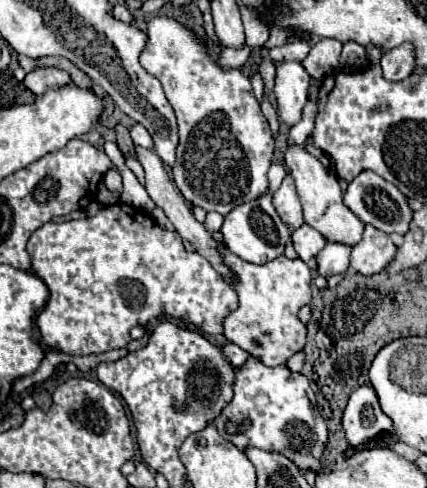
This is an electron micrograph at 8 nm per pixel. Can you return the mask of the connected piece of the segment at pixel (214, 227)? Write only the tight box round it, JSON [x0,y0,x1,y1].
[203,211,223,231]

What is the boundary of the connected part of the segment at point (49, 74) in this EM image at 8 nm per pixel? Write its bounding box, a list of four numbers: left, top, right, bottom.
[23,67,71,95]

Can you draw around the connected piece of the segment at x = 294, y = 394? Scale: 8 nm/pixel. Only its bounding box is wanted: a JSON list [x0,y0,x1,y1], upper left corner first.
[217,357,327,471]

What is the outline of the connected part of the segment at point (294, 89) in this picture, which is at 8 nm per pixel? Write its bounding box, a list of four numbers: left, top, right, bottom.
[273,61,311,127]

